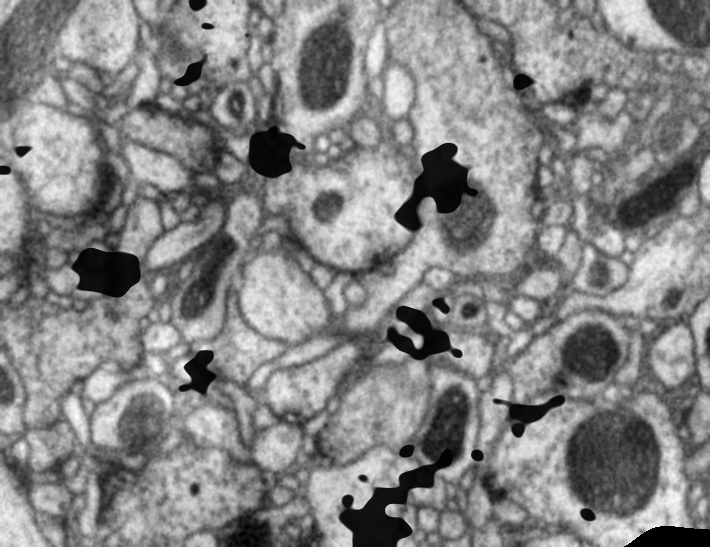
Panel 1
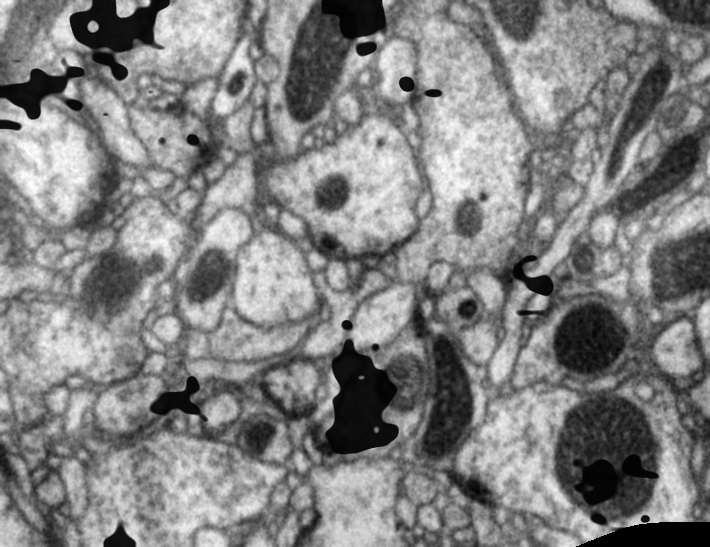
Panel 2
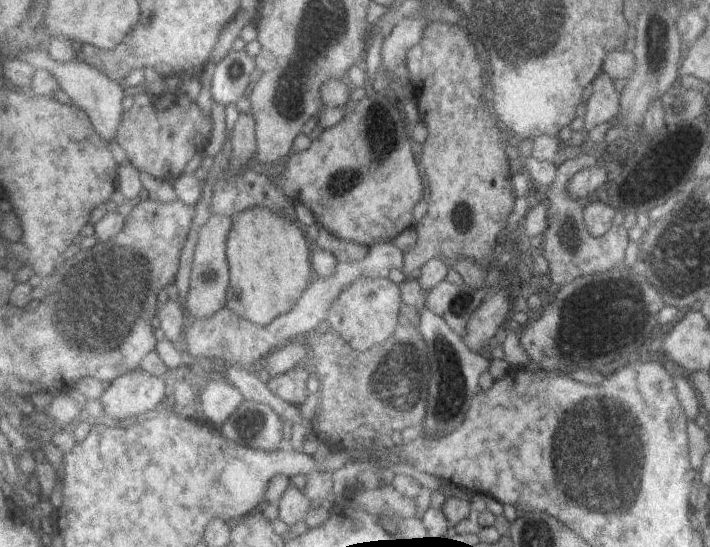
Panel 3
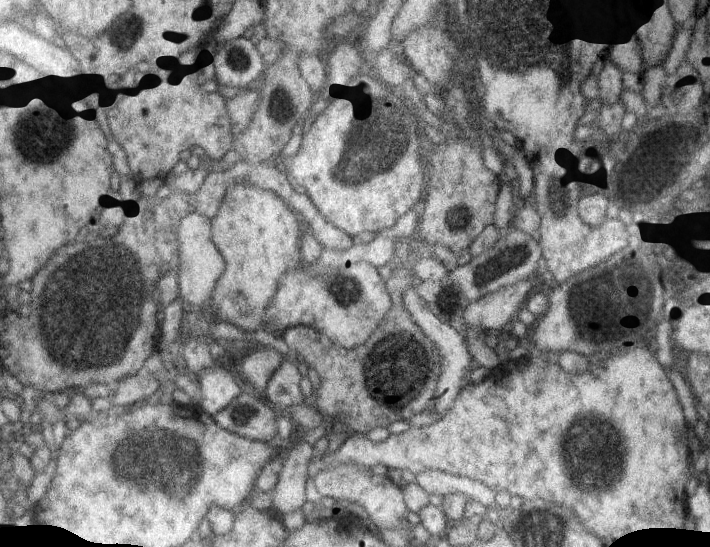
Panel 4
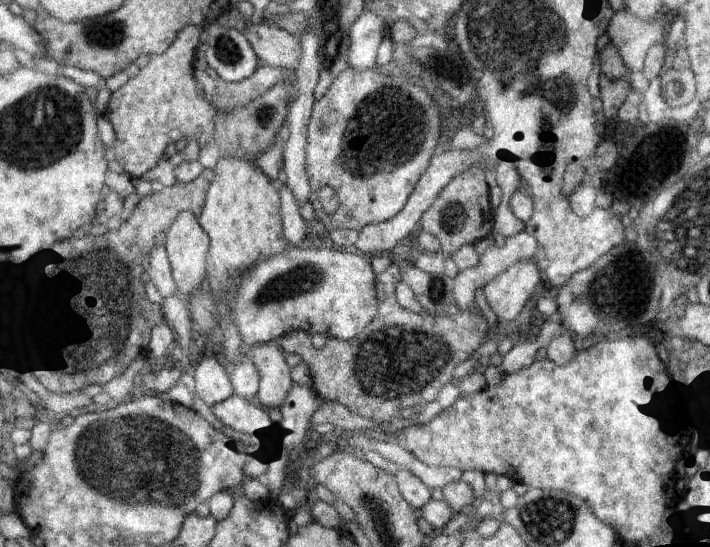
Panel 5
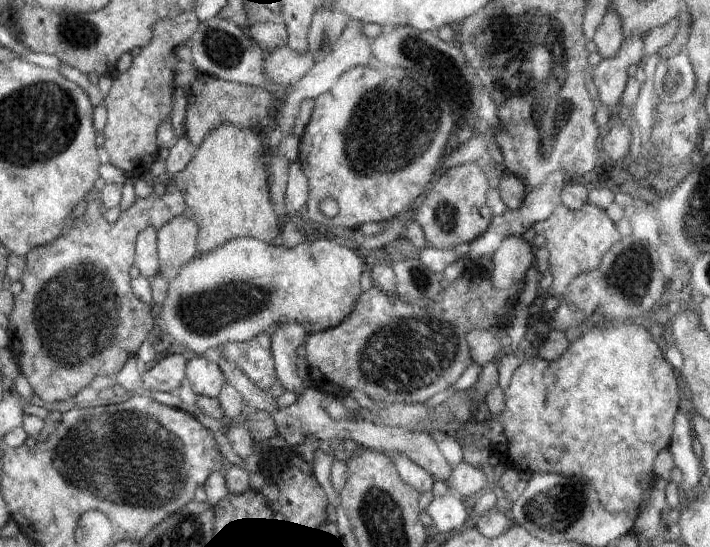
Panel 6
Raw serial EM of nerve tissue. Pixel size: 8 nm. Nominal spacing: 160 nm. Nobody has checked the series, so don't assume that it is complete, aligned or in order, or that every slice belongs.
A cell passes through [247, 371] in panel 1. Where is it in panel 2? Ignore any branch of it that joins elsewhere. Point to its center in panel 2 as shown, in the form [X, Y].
[235, 340]

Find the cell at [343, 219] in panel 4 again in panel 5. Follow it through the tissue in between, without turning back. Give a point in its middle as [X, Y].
[374, 156]

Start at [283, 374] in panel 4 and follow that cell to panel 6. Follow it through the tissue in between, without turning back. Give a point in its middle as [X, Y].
[255, 357]

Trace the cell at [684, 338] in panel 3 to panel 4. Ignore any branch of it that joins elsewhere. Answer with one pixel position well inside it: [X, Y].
[698, 331]

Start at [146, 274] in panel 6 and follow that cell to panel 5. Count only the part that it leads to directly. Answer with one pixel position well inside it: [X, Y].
[159, 271]

